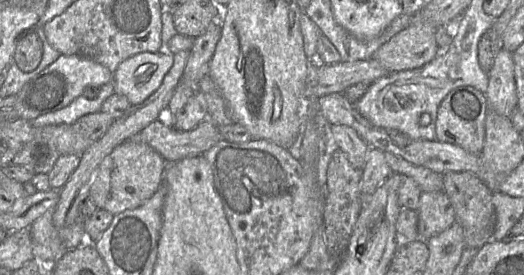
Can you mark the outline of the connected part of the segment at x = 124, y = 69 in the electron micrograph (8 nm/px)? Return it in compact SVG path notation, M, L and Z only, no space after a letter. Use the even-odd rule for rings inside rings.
M163 47L159 52L142 52L122 61L113 71L111 84L114 92L125 96L130 103L139 104L153 94L161 85L164 76L173 65L173 53Z

